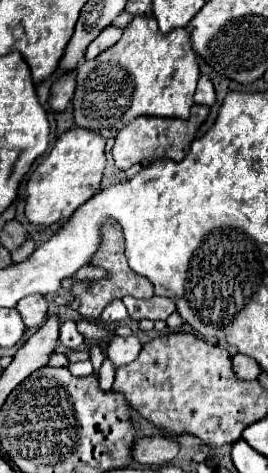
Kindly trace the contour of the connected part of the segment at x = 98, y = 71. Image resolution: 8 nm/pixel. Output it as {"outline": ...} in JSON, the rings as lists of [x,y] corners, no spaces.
{"outline":[[[133,17],[123,29],[119,43],[93,61],[79,65],[77,89],[73,95],[77,127],[91,131],[121,131],[141,115],[187,119],[199,79],[197,55],[189,39],[187,29],[175,29],[163,35],[153,17]]]}

